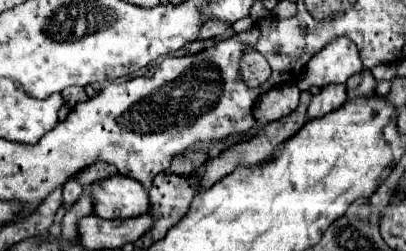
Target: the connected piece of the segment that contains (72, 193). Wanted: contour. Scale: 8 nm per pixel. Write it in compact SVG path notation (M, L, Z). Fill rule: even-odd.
M70 177L66 183L64 183L64 207L70 207L74 205L74 201L78 201L78 197L82 195L84 187L78 183L76 177Z

